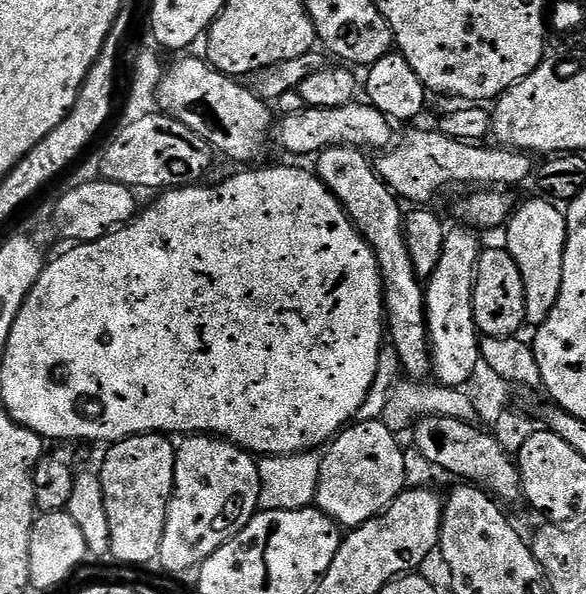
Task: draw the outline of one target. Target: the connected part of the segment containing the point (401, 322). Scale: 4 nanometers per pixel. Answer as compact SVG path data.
M336 145L316 154L315 172L317 178L329 188L339 201L345 213L353 220L353 225L361 232L361 236L369 242L375 259L381 268L381 282L385 284L385 315L387 320L387 337L399 353L402 370L410 378L425 379L433 373L433 349L429 345L429 327L427 311L425 310L425 285L415 271L415 263L411 263L411 251L407 247L405 234L405 213L402 202L396 193L385 184L379 176L372 160L368 161L366 154L351 145Z

